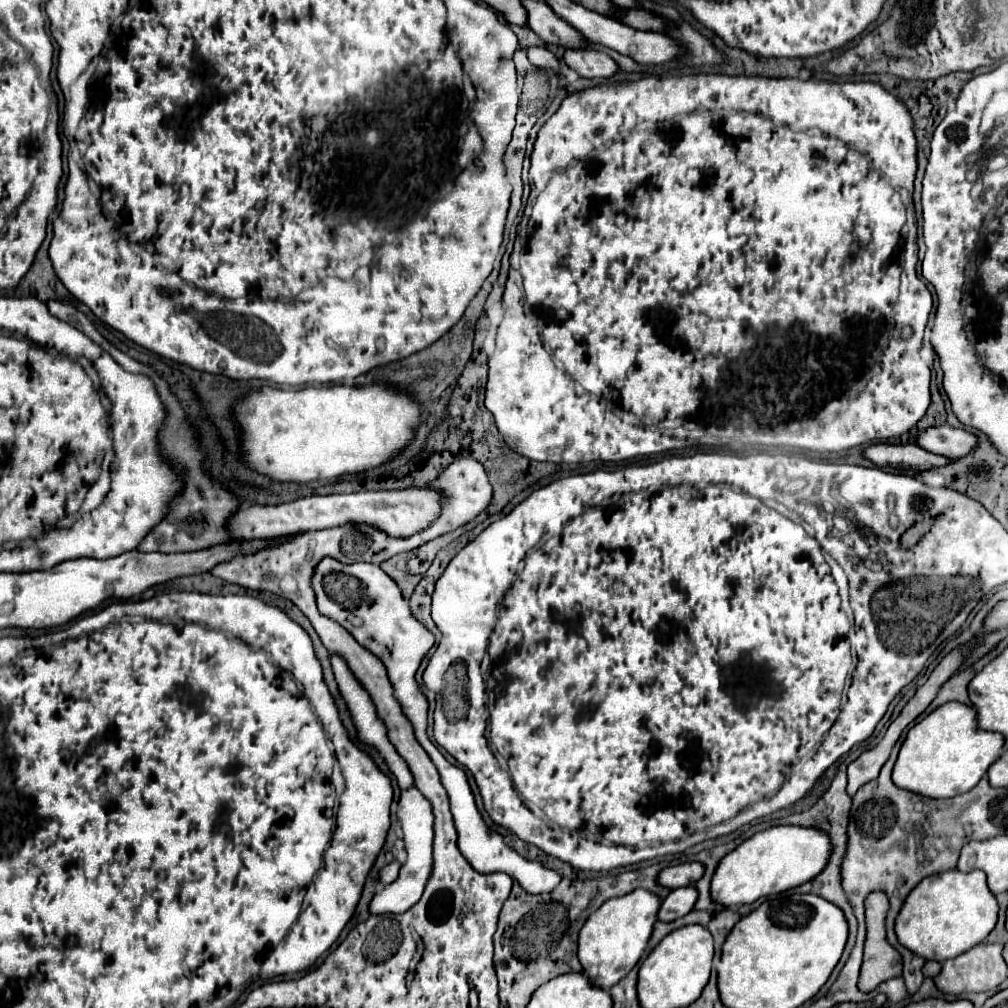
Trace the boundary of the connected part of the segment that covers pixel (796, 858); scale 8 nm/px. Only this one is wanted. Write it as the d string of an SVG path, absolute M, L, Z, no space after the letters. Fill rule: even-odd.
M773 826L763 832L757 832L733 852L729 852L717 866L711 896L723 906L751 904L761 896L785 892L813 880L829 864L829 854L833 852L829 834L819 828L805 826Z

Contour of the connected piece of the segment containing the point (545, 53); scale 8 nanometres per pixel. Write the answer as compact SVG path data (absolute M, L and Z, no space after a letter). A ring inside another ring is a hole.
M539 46L539 48L527 48L527 54L529 54L529 60L535 62L537 66L551 66L553 72L561 72L561 68L565 66L563 60L557 60L553 52L549 52L547 48Z

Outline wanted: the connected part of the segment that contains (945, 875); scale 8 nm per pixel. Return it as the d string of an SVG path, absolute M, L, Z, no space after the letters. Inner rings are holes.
M947 870L921 880L913 888L897 916L895 932L899 942L913 954L925 960L945 962L981 944L995 928L997 918L999 904L995 894L989 890L981 870L967 874L959 870Z

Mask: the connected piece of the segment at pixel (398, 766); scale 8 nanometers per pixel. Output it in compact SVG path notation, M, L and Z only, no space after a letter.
M331 654L331 664L333 664L335 680L337 680L337 684L339 684L339 692L341 692L341 696L345 698L345 702L347 702L347 706L349 706L349 710L351 710L351 718L353 718L353 722L355 722L355 726L357 726L359 740L361 740L361 742L367 742L367 744L373 744L373 746L381 752L381 756L387 760L391 772L395 774L401 790L413 788L413 786L415 786L413 774L411 774L409 768L405 766L405 760L397 754L395 746L389 742L389 736L387 736L387 730L385 730L385 722L381 722L381 718L379 718L379 714L377 714L377 710L375 710L375 706L373 706L373 700L369 698L367 690L353 678L353 674L349 674L349 668L345 666L345 660L343 660L339 654Z

